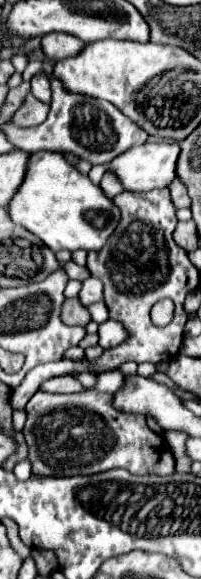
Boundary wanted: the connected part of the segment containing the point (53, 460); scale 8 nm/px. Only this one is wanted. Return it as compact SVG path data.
M37 392L27 404L27 422L25 422L23 434L25 434L25 442L27 442L27 450L29 450L29 462L31 462L33 476L89 476L89 474L99 474L99 472L105 472L105 470L111 470L111 468L125 468L131 474L171 474L175 470L173 454L171 454L171 460L167 458L165 462L161 462L161 450L165 448L165 440L159 434L155 434L153 430L149 430L145 416L123 414L123 412L115 410L111 406L111 394L101 394L101 392L79 392L79 394Z

